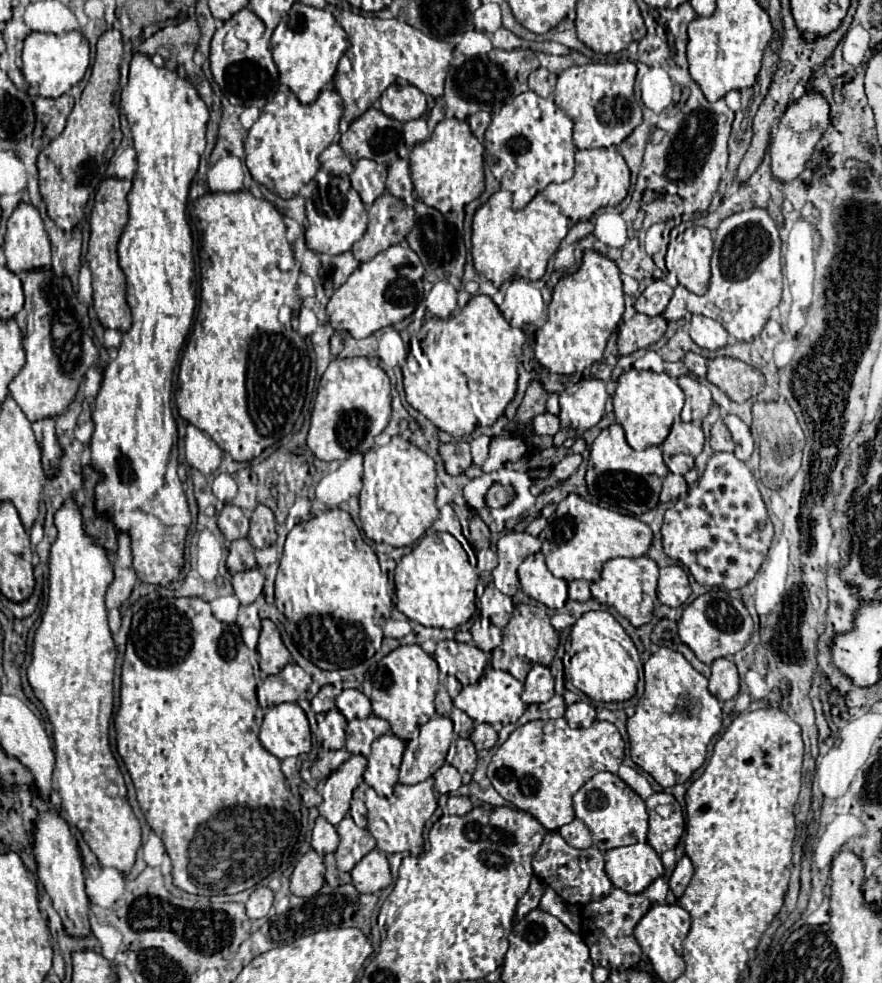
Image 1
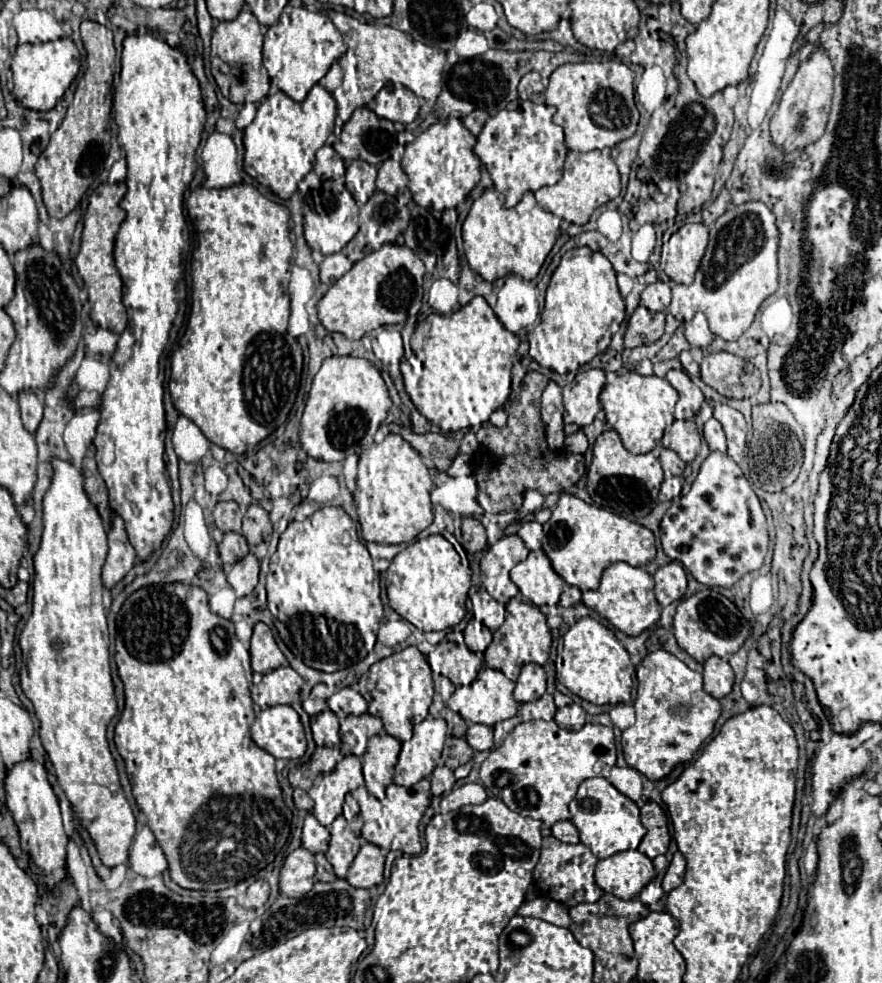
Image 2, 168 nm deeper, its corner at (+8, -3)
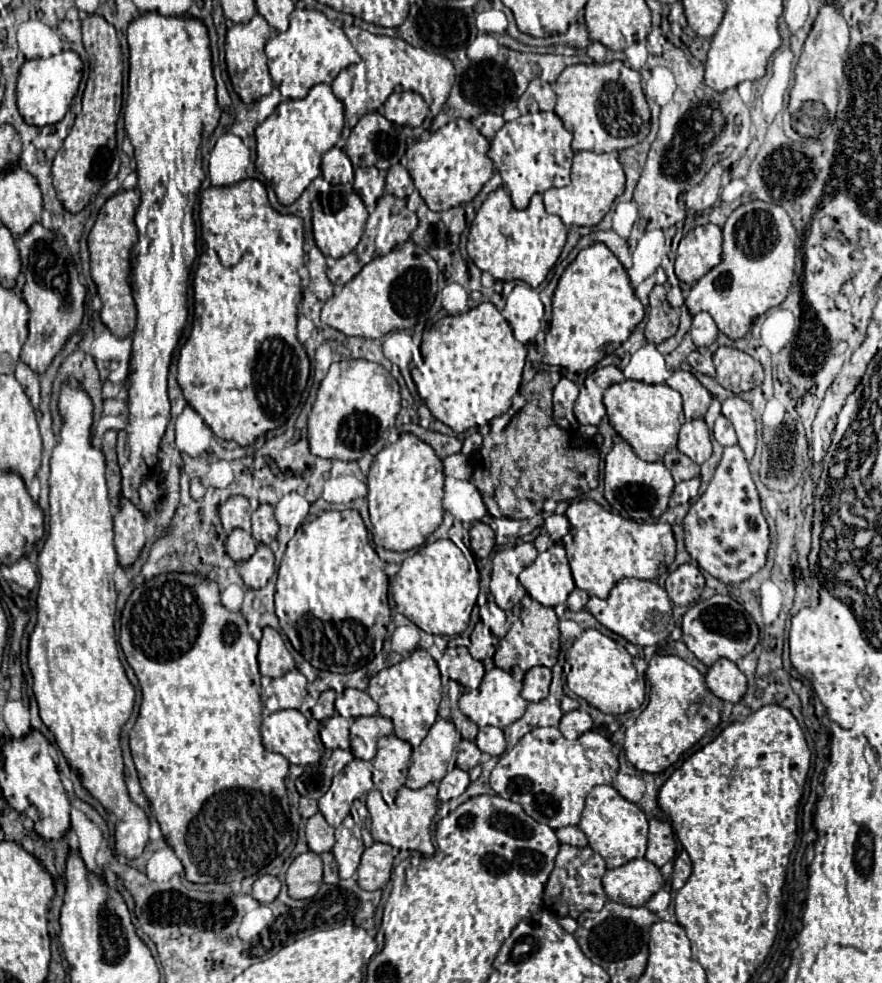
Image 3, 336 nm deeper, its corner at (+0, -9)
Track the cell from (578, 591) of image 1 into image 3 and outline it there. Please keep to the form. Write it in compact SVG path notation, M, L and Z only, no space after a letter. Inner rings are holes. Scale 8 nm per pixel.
M575 589L575 591L569 595L569 599L567 599L567 607L569 607L571 611L581 611L581 609L587 605L587 601L589 601L589 595L587 595L585 591L581 591L581 589Z

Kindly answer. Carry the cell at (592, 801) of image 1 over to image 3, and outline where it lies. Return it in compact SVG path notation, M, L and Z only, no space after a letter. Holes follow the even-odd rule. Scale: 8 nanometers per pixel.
M597 785L587 795L585 811L579 827L587 835L589 847L605 859L607 869L621 867L627 861L645 855L648 842L648 819L635 803L623 799L611 785Z

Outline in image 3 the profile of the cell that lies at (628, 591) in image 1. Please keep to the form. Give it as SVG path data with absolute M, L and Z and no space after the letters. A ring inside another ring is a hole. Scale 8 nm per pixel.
M623 579L619 581L607 601L599 599L599 597L591 597L587 603L587 611L609 631L617 633L619 637L623 637L625 641L633 643L633 645L655 645L663 639L667 639L675 627L673 619L671 619L671 599L667 595L667 591L657 585L655 581L641 581L641 579Z

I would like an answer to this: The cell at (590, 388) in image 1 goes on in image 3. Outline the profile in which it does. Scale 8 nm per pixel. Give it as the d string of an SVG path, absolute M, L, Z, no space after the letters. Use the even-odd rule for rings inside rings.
M615 365L611 367L597 367L593 369L583 387L579 389L579 397L575 401L575 417L583 425L599 425L599 421L605 417L605 405L603 405L603 393L613 383L621 383L625 377L621 369Z

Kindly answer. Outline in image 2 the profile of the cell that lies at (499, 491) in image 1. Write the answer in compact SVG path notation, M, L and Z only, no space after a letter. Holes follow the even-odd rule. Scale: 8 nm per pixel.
M527 373L523 377L521 393L511 399L507 409L509 421L505 427L487 427L485 441L481 437L481 451L497 463L479 463L477 469L477 501L487 513L507 513L519 509L525 489L537 489L541 495L563 491L575 485L585 475L583 455L569 455L551 451L545 443L545 429L541 421L541 393L549 379L543 373Z

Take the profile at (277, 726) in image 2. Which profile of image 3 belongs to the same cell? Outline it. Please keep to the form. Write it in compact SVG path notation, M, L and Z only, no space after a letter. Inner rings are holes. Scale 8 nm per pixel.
M295 709L271 713L261 725L265 749L281 753L295 765L306 766L319 762L322 753L316 741L318 736L308 727L305 715Z

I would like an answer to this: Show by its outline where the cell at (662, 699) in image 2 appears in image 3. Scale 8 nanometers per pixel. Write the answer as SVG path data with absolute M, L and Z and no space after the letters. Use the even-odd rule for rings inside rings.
M655 655L645 673L649 685L649 703L625 731L625 755L635 769L645 773L661 773L673 765L679 755L691 749L707 731L721 721L723 701L705 685L705 677L681 657Z

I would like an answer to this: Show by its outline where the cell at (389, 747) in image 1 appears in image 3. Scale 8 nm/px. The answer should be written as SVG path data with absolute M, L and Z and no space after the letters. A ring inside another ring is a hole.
M395 735L379 739L379 751L373 759L373 783L381 791L385 803L393 803L399 787L405 785L411 765L411 745Z

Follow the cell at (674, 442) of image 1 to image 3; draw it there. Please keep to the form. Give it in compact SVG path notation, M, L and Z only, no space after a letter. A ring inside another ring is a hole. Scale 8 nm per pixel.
M691 419L683 423L679 431L679 451L699 465L711 457L711 435L703 419Z

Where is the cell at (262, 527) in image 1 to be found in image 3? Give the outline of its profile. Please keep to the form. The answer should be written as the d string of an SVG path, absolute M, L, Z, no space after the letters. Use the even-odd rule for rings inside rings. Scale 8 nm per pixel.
M263 503L259 505L253 515L251 515L251 523L253 523L253 537L259 541L259 543L265 543L269 545L277 533L279 533L279 525L275 521L275 515L273 515L273 507Z

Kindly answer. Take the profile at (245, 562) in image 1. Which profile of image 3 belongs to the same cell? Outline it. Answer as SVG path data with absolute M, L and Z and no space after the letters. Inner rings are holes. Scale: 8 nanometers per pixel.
M233 529L225 541L227 555L237 563L247 561L255 549L257 549L257 541L251 537L249 531L243 529Z

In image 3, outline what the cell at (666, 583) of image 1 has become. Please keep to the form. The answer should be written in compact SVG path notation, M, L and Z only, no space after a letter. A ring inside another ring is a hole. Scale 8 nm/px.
M695 563L679 565L665 581L665 589L675 605L695 603L703 587L705 587L705 577L703 577L703 571Z

